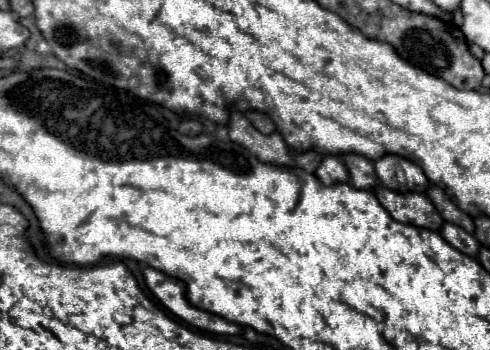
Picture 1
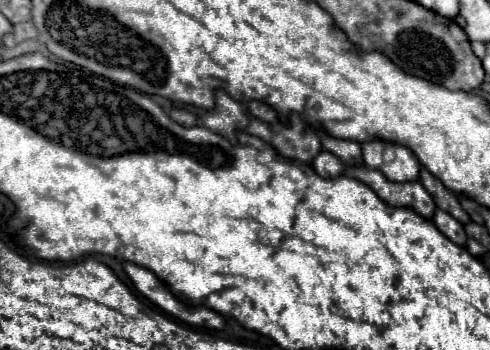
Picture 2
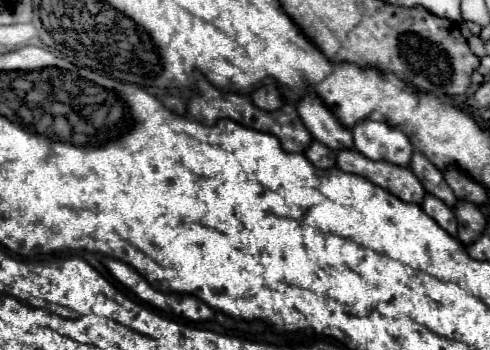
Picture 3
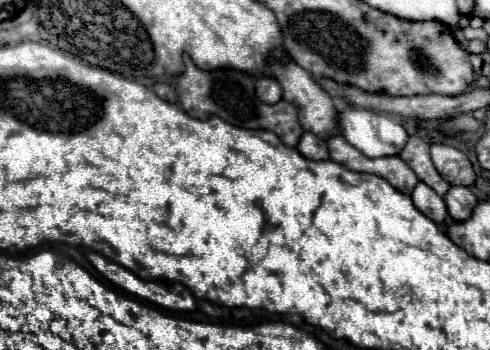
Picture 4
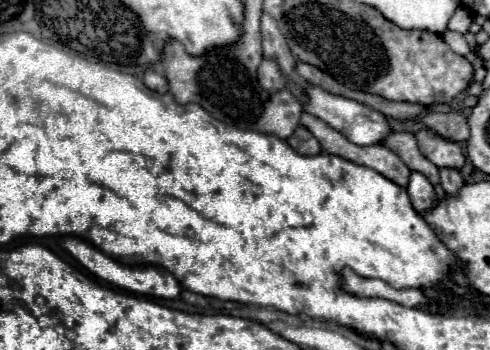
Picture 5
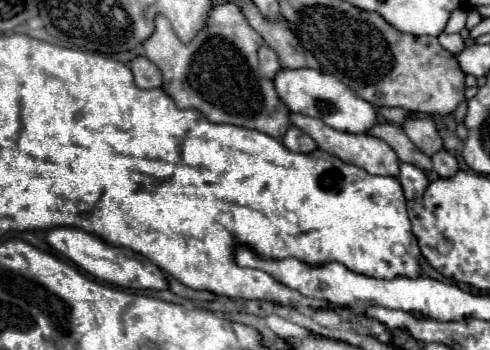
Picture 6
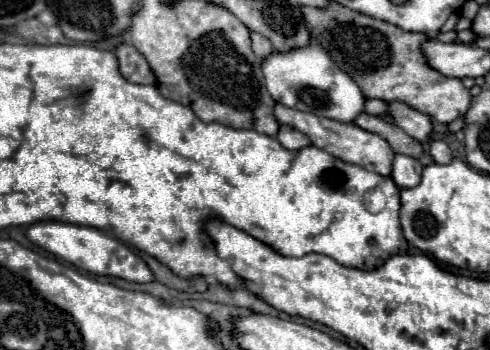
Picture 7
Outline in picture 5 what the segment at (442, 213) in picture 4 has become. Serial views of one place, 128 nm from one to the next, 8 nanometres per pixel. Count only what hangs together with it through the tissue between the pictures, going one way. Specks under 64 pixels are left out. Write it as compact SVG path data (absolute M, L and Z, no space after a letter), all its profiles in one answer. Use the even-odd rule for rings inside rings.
M412 172L410 184L408 184L406 190L408 190L408 196L410 196L410 200L412 200L412 206L414 206L420 214L432 210L432 208L436 206L436 202L438 202L438 196L436 196L436 192L434 192L434 186L432 186L432 184L426 180L426 176L420 174L420 172Z

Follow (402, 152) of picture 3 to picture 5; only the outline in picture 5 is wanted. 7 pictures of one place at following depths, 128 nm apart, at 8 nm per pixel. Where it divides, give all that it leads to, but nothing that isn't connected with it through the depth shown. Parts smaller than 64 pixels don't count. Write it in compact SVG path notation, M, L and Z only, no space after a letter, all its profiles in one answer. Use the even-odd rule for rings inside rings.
M308 86L306 96L308 96L308 102L304 104L304 112L324 120L332 128L336 128L340 134L344 134L352 144L358 144L358 146L382 144L384 138L392 132L384 114L380 114L380 112L376 112L376 110L364 106L364 104L358 104L356 100L348 100L348 98L342 98L342 96L332 96L330 92L324 92L322 88L316 88L316 86Z

